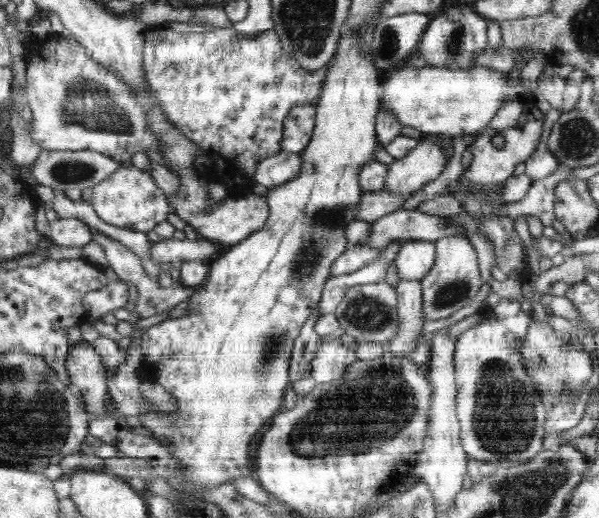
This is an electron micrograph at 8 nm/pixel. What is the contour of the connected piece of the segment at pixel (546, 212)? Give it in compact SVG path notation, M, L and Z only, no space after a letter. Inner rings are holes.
M565 165L557 167L555 172L532 181L527 194L517 202L505 203L505 206L495 214L495 218L509 218L515 220L518 216L533 215L541 219L543 226L553 226L554 192L559 182L571 179L572 168Z

